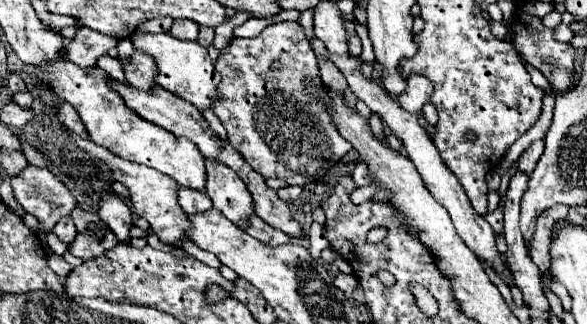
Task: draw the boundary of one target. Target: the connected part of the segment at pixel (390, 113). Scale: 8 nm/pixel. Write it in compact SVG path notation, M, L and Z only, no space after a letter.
M330 55L330 59L332 59L332 63L344 73L344 77L346 77L346 81L348 81L352 93L354 93L360 101L364 101L364 103L370 107L372 113L380 115L380 117L384 119L384 123L392 129L392 133L402 141L402 145L404 145L404 149L406 149L410 161L416 165L416 169L418 169L422 181L426 183L426 189L428 189L428 191L432 193L432 197L434 197L442 207L446 207L446 211L450 213L458 235L466 241L468 247L474 249L474 253L478 255L480 261L488 261L488 263L504 277L504 281L510 285L510 273L508 273L506 265L502 265L502 261L500 261L500 257L498 257L500 253L498 253L498 249L496 249L496 239L492 237L492 227L490 227L488 221L486 221L482 215L478 215L478 213L474 211L474 207L470 205L470 199L466 197L462 185L458 183L458 179L454 177L454 173L446 167L444 159L438 155L438 149L436 149L434 141L430 139L430 135L426 133L426 129L422 129L422 125L418 123L418 115L404 111L390 95L386 95L386 91L384 91L378 83L374 83L374 81L370 81L370 79L364 79L364 77L362 77L362 71L360 71L360 61L354 59L352 55Z

